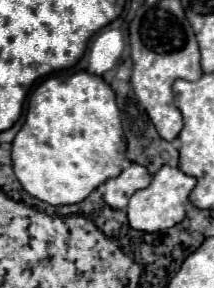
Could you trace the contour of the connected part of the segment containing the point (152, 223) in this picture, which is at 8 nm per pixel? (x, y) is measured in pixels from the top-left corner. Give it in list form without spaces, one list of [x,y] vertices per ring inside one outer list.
[[[163,165],[163,169],[159,169],[153,175],[153,181],[149,187],[139,189],[129,205],[127,205],[127,217],[129,217],[129,225],[133,229],[139,231],[147,231],[147,233],[157,233],[157,231],[165,231],[173,225],[177,225],[179,221],[183,221],[185,217],[185,203],[189,201],[189,193],[193,191],[193,187],[197,185],[195,177],[185,175],[181,169],[177,167],[169,167]]]

